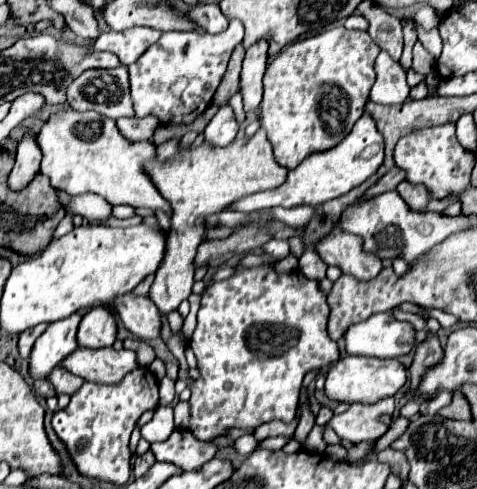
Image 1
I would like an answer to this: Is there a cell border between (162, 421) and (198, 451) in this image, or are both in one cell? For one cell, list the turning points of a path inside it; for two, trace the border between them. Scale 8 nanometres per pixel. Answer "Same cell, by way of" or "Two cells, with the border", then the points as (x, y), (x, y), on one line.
Two cells, with the border (151, 445), (153, 443), (161, 442), (165, 439), (168, 439), (169, 435), (172, 434), (175, 428)

